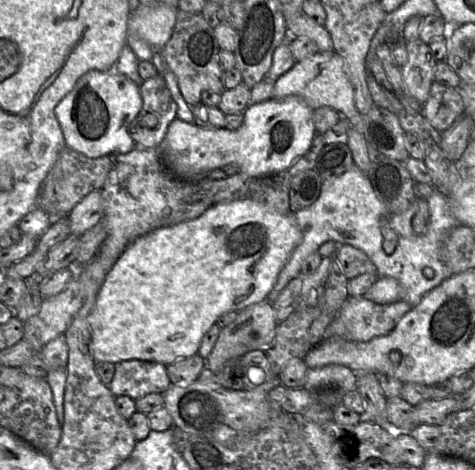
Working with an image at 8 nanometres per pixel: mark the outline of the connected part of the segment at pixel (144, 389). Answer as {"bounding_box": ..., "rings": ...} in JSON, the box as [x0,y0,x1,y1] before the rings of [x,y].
{"bounding_box":[108,359,170,401],"rings":[[[139,359],[115,364],[108,388],[112,395],[128,396],[134,401],[151,393],[163,393],[170,386],[167,365]]]}

